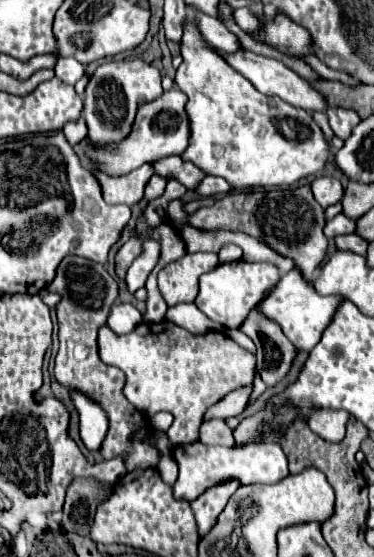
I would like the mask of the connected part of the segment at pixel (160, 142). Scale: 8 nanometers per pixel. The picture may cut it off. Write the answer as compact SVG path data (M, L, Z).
M172 87L170 91L162 93L152 103L142 103L138 107L128 137L112 145L90 143L90 147L86 149L86 157L92 163L92 171L96 169L96 171L106 171L108 175L124 175L132 169L138 169L144 163L152 163L168 155L180 155L188 147L188 117L184 105L186 105L186 95L178 87Z

